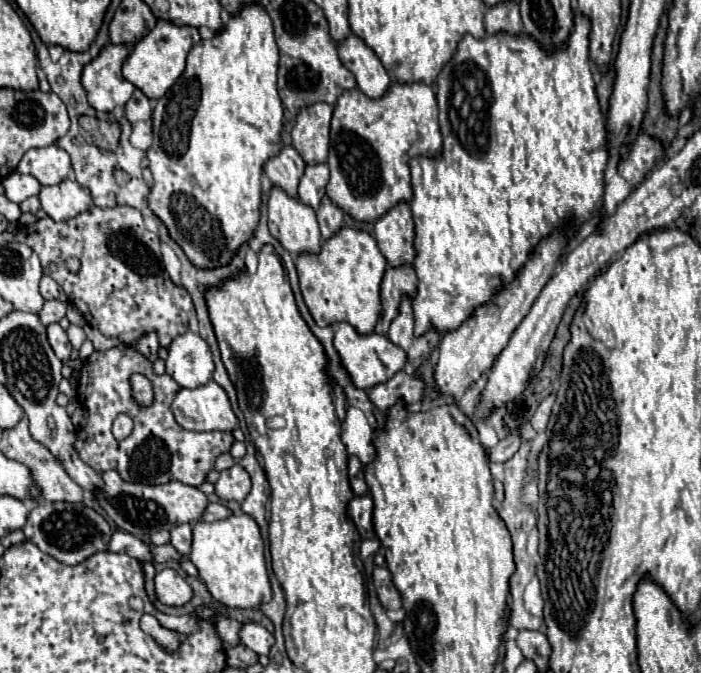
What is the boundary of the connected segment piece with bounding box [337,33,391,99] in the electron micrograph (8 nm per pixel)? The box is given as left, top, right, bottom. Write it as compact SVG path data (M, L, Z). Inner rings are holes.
M349 35L339 43L339 59L343 65L355 75L357 87L363 89L367 97L381 97L387 91L387 85L391 83L385 67L381 65L379 57L373 53L371 47L365 45L363 39L357 35Z

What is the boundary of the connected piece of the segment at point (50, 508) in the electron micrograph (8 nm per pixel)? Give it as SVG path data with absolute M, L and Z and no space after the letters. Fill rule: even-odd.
M39 501L37 507L29 513L23 527L25 537L35 543L43 553L55 557L65 565L79 565L99 551L107 551L107 541L111 541L111 525L95 509L85 507L83 503L51 503Z

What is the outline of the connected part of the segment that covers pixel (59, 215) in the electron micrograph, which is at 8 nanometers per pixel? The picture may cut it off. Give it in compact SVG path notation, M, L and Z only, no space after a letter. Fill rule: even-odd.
M65 179L53 187L41 187L41 209L55 221L67 221L91 205L91 193L77 181Z

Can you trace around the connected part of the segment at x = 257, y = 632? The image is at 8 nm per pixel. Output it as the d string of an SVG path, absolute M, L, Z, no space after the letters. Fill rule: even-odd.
M257 623L243 625L243 629L241 629L241 641L243 641L245 647L253 649L257 655L269 655L271 645L275 643L273 635L265 627L261 627Z

